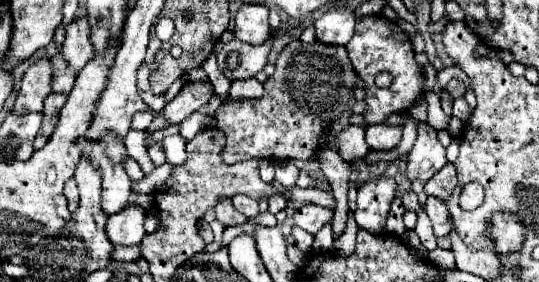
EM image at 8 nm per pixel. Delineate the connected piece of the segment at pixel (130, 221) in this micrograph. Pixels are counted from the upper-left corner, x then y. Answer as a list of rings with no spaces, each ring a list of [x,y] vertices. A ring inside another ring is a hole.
[[[128,205],[116,217],[108,217],[108,223],[106,223],[108,241],[112,245],[140,245],[146,233],[144,217],[146,217],[146,211],[136,205]]]

